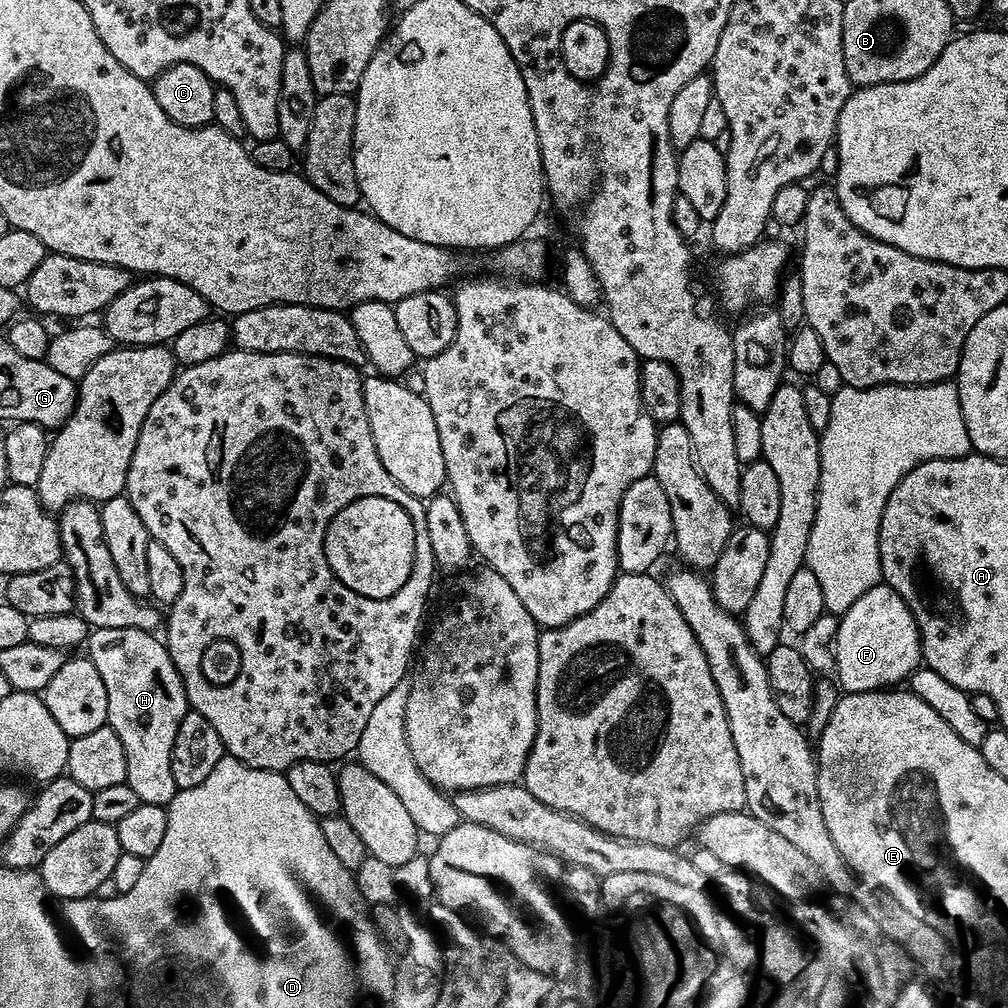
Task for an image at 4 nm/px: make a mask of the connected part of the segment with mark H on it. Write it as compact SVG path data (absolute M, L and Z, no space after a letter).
M98 628L89 635L87 648L87 659L94 662L106 685L107 727L118 734L122 750L126 750L126 783L138 794L141 804L166 806L178 791L174 774L170 774L174 734L178 734L184 713L189 711L180 675L167 647L163 639L137 628Z

